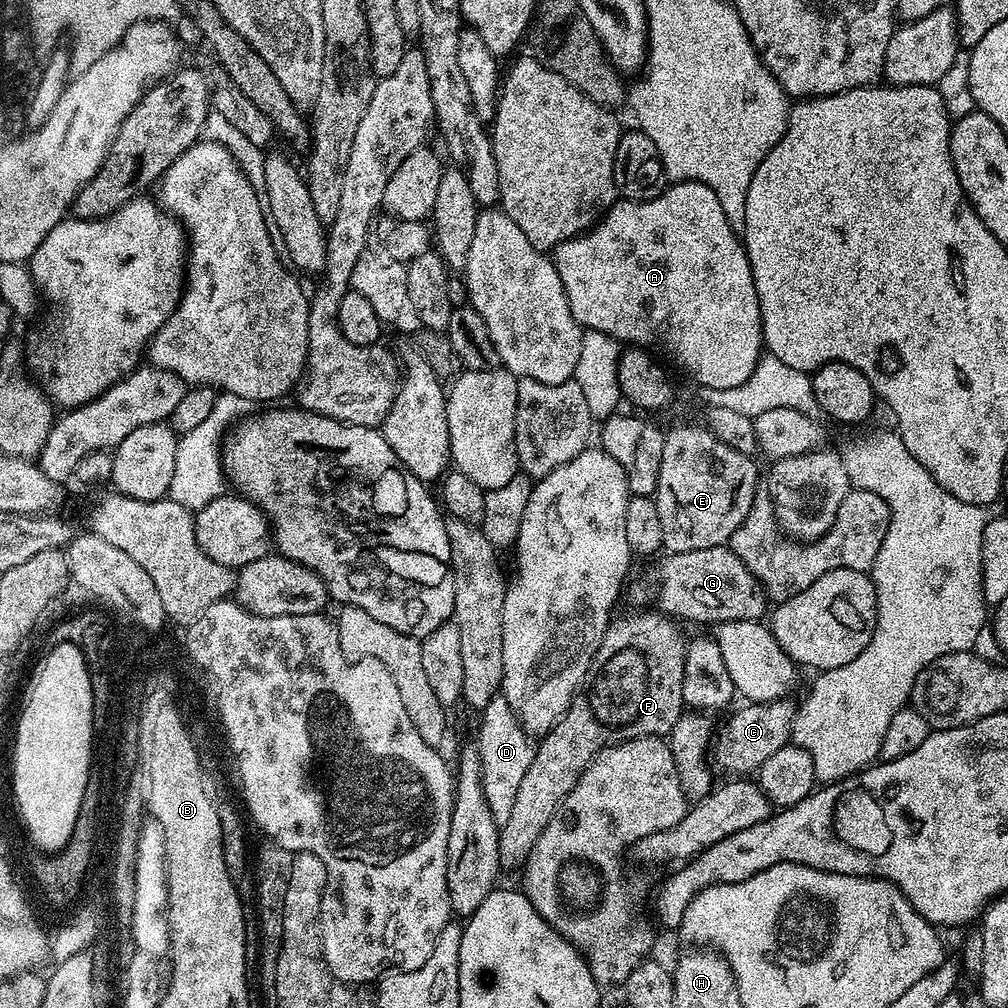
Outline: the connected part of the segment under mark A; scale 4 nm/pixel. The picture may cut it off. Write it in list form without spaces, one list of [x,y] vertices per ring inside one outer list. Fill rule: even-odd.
[[[681,180],[665,187],[654,198],[649,200],[621,199],[604,213],[602,219],[586,232],[580,233],[572,240],[562,242],[554,250],[554,263],[558,270],[558,278],[562,278],[562,286],[566,290],[566,298],[570,302],[570,310],[580,327],[590,331],[601,331],[616,341],[628,346],[648,346],[653,340],[656,344],[664,344],[664,348],[676,359],[680,368],[685,368],[700,388],[729,388],[738,386],[750,378],[754,366],[760,361],[764,331],[760,321],[758,294],[754,290],[754,274],[750,270],[748,256],[737,229],[730,226],[726,218],[726,210],[722,210],[722,202],[718,202],[718,194],[710,190],[710,186],[699,184],[693,180]]]

